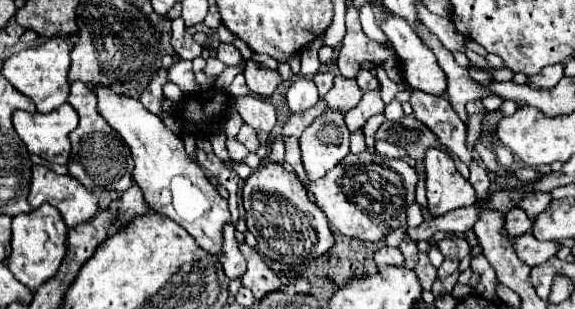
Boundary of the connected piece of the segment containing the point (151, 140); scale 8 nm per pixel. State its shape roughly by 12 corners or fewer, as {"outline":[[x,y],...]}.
{"outline":[[96,86],[154,212],[220,254],[228,204],[138,98]]}

